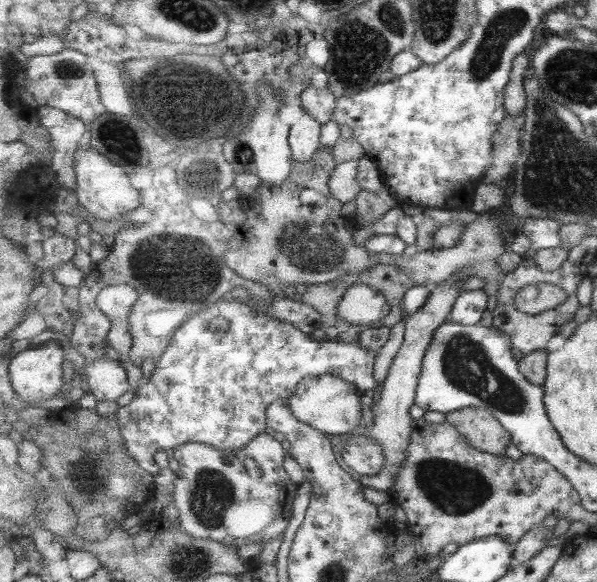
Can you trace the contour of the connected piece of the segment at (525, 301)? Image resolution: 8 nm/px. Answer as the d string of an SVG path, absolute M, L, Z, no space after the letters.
M540 283L521 288L516 295L516 308L520 312L538 315L560 307L568 300L568 293L558 285Z

